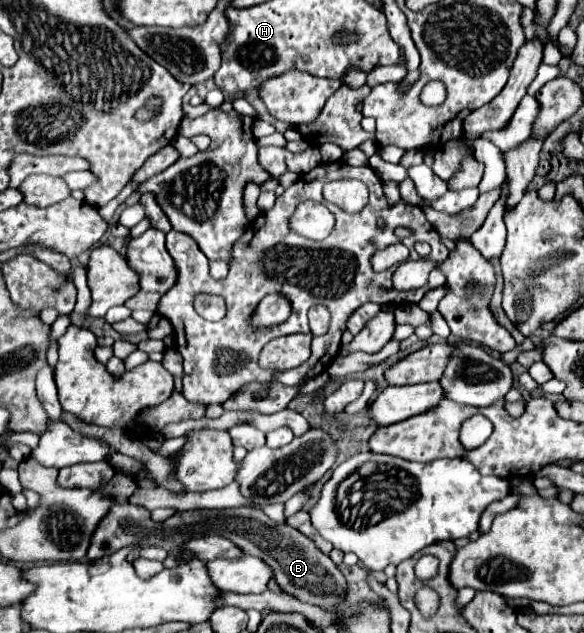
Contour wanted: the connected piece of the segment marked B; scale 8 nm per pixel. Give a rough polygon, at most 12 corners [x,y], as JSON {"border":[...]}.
{"border":[[116,504],[86,558],[126,546],[180,550],[218,534],[262,558],[298,600],[336,610],[330,556],[254,508],[186,510],[164,522]]}

